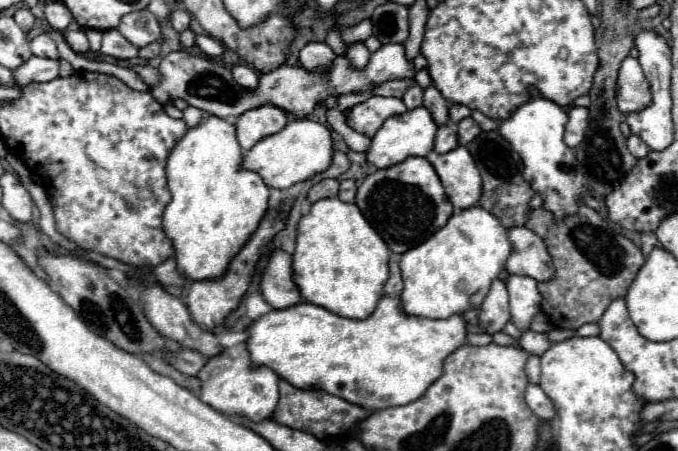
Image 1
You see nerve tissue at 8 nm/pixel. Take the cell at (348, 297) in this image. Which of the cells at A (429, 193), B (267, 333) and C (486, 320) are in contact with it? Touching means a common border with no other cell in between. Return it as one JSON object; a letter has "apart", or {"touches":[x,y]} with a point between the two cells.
{"A":{"touches":[373,228]},"B":{"touches":[342,315]},"C":"apart"}

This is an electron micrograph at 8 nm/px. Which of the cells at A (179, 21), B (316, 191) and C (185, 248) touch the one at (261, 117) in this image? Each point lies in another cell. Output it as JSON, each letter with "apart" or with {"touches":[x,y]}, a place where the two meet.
{"A":"apart","B":"apart","C":{"touches":[237,138]}}

